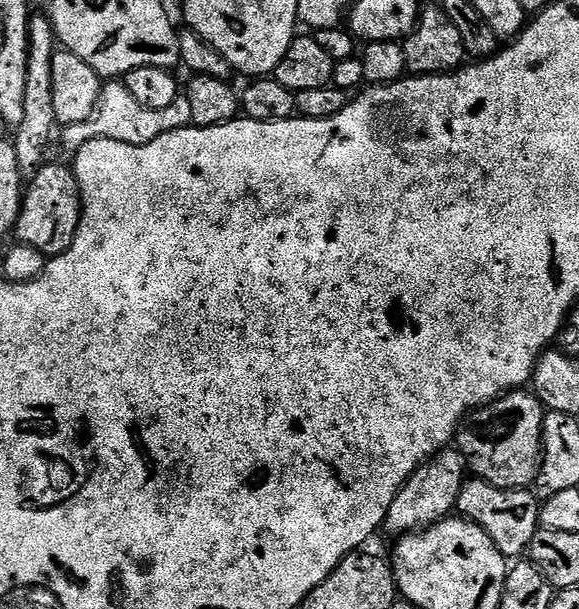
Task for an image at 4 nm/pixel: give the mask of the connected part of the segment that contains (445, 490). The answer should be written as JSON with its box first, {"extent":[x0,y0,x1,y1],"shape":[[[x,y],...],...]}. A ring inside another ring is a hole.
{"extent":[382,448,469,534],"shape":[[[443,448],[437,456],[430,457],[418,470],[414,470],[412,477],[402,486],[402,490],[398,490],[394,502],[390,502],[388,516],[382,525],[383,531],[404,534],[409,530],[430,528],[439,520],[449,519],[456,512],[456,503],[462,494],[462,486],[469,472],[468,461],[459,448]]]}

